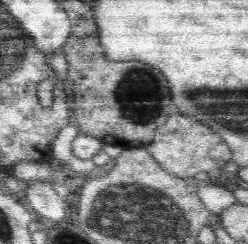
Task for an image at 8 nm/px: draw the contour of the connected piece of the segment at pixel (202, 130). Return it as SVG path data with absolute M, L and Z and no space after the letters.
M171 113L169 119L155 130L153 139L145 145L151 157L168 172L185 179L194 180L197 173L221 169L232 160L231 148L219 134L205 127L195 118L181 113Z

